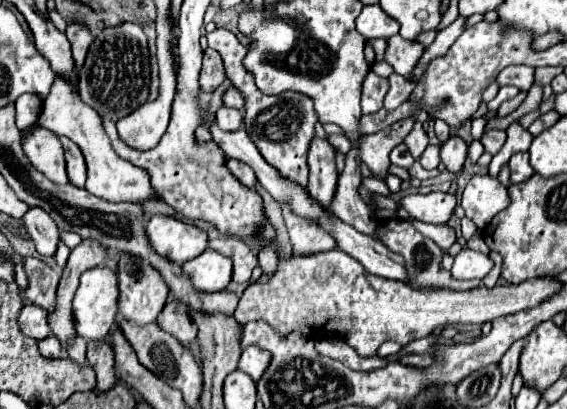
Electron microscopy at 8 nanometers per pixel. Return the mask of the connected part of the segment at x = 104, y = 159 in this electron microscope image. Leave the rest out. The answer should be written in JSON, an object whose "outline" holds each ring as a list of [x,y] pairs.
{"outline":[[[55,76],[53,88],[51,88],[49,96],[43,100],[43,110],[41,110],[37,122],[57,136],[67,136],[81,148],[85,162],[87,162],[85,188],[93,196],[111,200],[111,202],[123,202],[123,200],[145,202],[147,198],[157,198],[151,188],[149,174],[143,168],[137,168],[117,156],[117,152],[111,146],[109,136],[103,130],[103,124],[101,124],[101,118],[97,116],[97,112],[93,108],[89,108],[87,104],[83,104],[81,98],[77,96],[77,88],[73,88],[73,84],[65,84],[65,80],[61,80],[61,76]]]}

